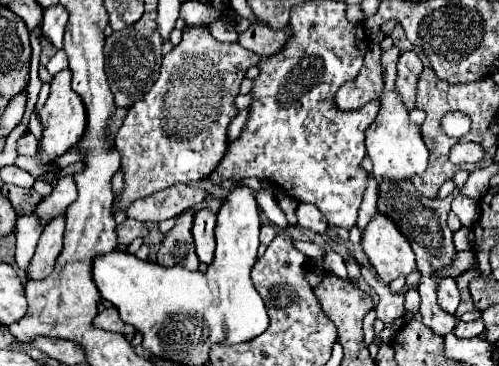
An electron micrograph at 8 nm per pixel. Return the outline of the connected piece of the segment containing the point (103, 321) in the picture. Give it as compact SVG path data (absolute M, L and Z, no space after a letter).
M115 307L103 309L95 317L95 327L105 329L105 331L115 331L115 333L121 333L121 335L133 335L135 333L135 327L123 323L123 319L119 317L119 311Z

